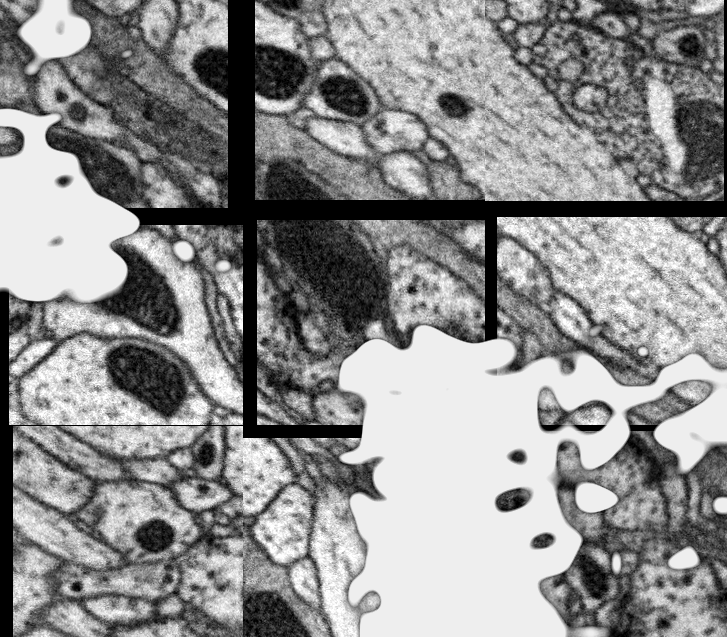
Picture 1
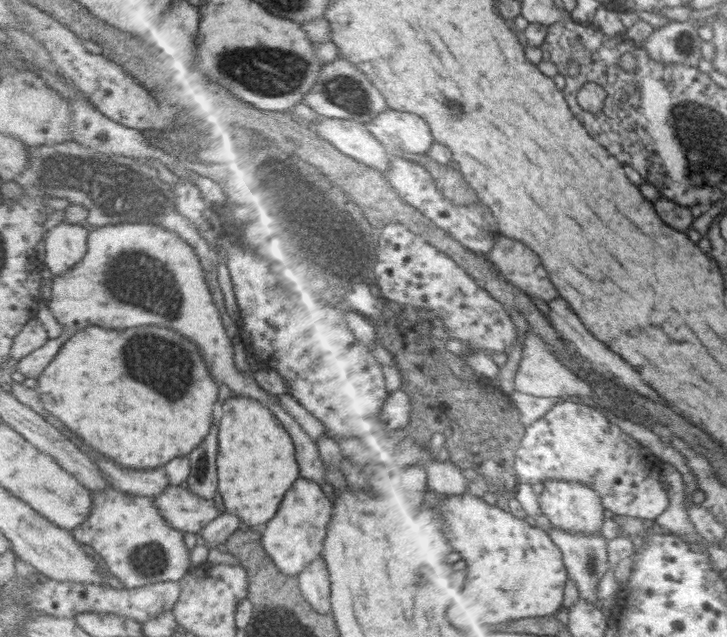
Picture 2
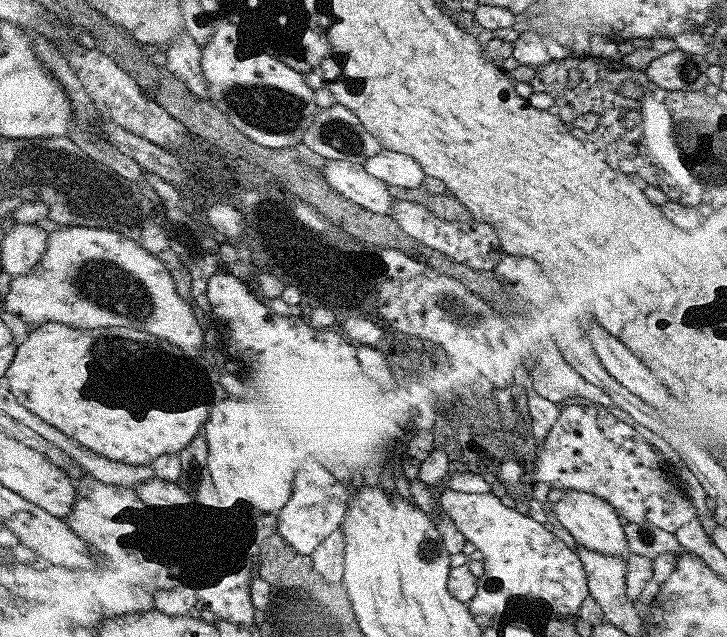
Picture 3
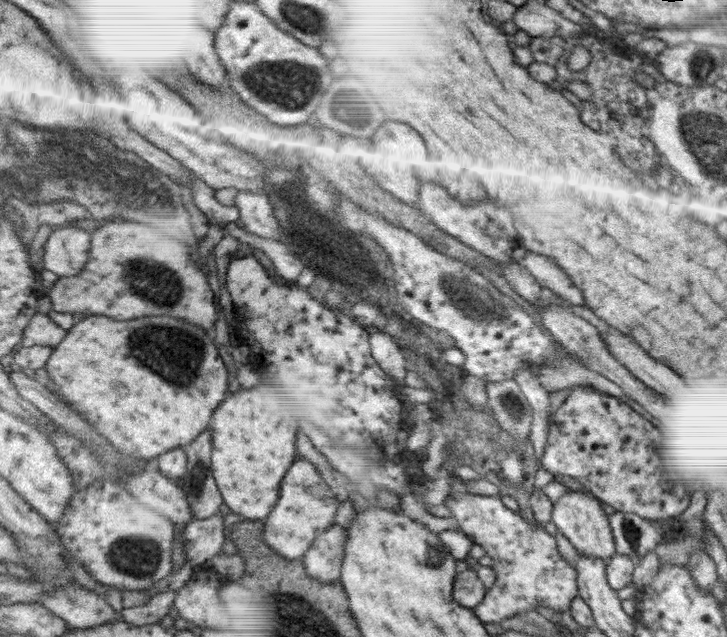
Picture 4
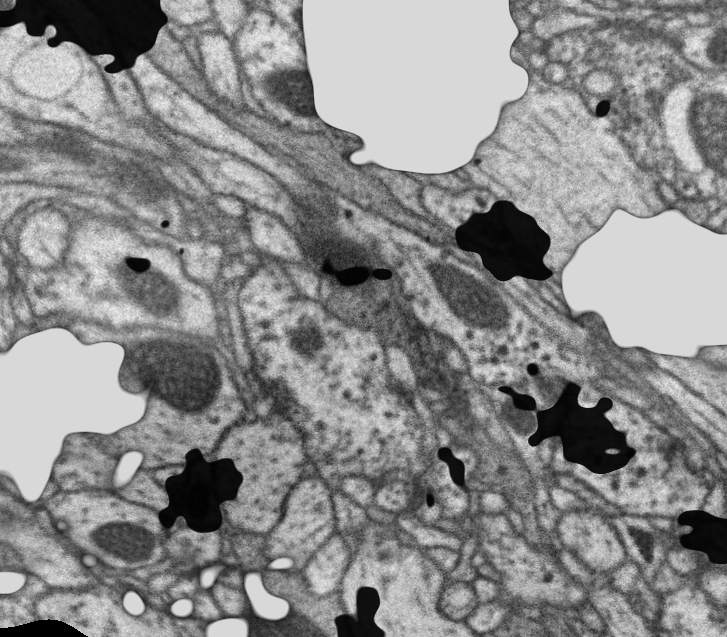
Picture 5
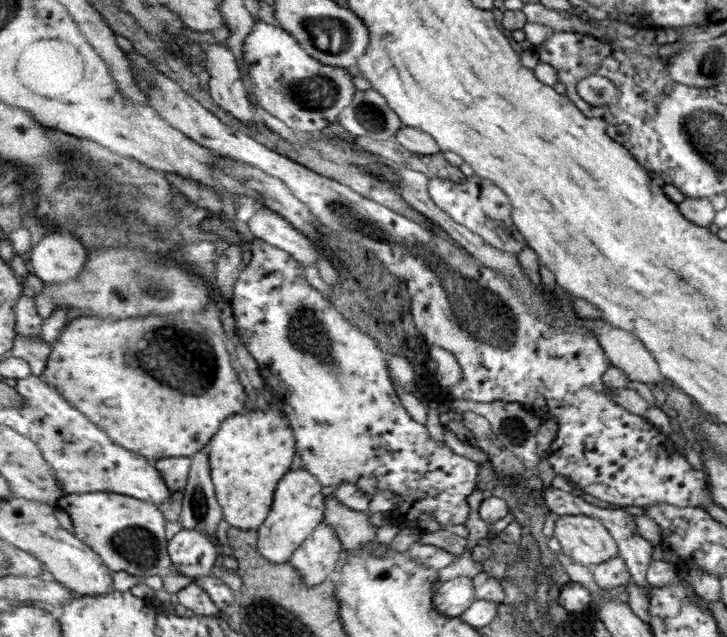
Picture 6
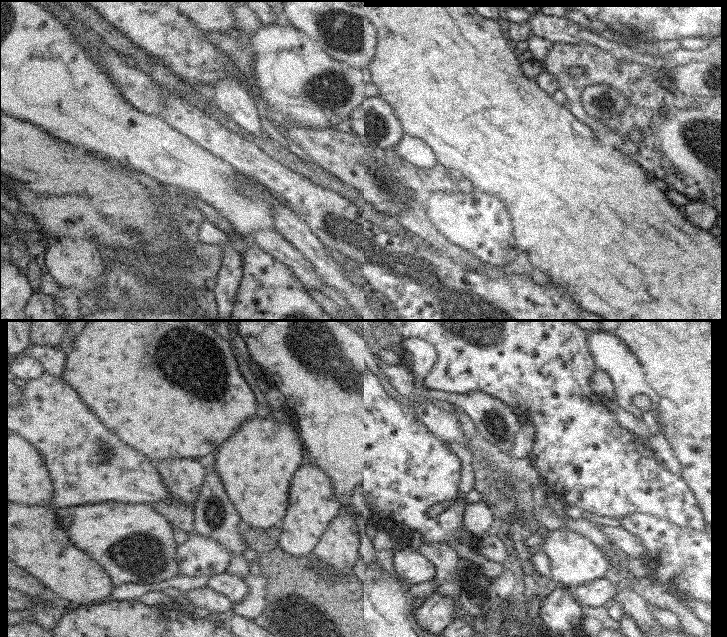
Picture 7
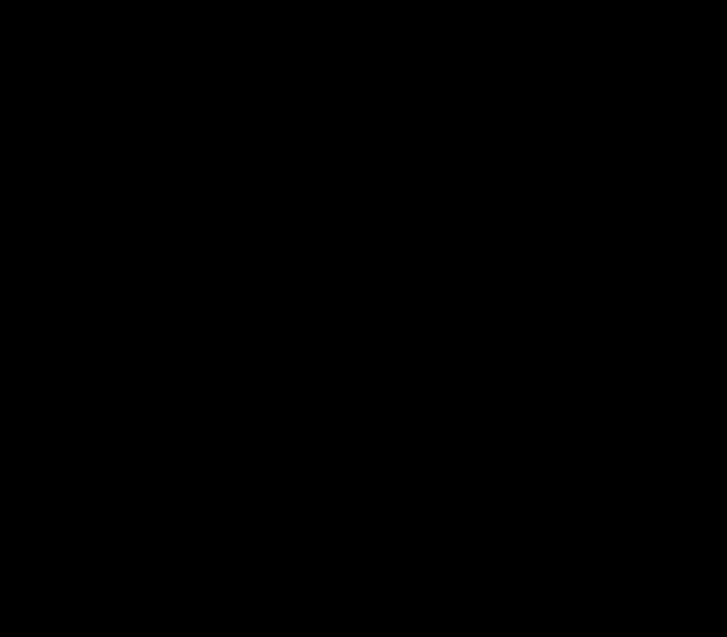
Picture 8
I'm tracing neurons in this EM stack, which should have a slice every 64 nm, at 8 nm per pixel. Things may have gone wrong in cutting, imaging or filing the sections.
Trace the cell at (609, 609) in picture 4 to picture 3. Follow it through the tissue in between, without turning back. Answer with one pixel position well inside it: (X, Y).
(607, 572)

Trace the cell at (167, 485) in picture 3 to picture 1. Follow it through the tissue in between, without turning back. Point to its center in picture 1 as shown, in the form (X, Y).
(199, 495)

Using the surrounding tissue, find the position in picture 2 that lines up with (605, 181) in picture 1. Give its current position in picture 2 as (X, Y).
(607, 189)

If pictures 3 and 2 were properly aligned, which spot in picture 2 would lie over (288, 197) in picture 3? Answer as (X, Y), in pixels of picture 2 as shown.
(296, 159)

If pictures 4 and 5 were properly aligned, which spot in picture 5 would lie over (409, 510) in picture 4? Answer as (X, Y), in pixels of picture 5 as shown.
(405, 523)

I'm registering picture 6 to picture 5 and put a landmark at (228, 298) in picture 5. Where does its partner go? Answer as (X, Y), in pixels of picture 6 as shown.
(224, 285)

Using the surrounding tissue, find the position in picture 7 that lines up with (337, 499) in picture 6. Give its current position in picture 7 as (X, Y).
(351, 494)

